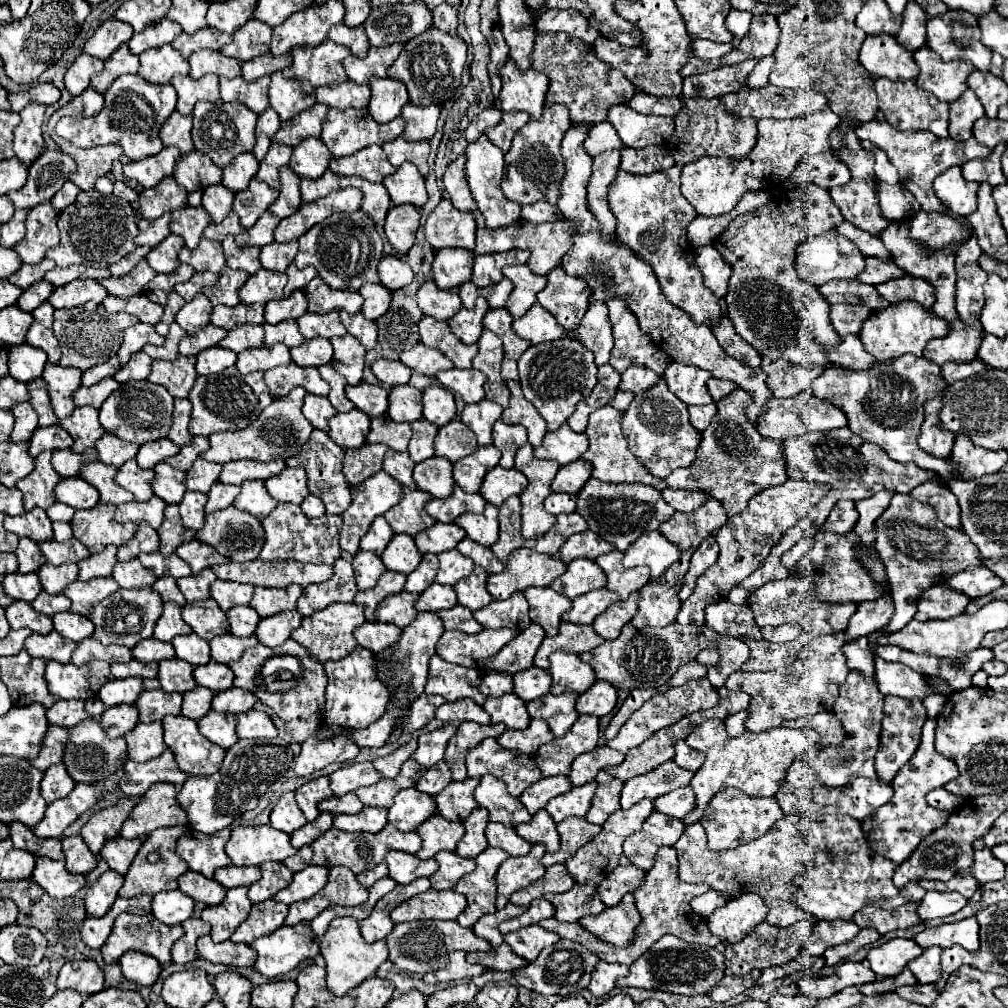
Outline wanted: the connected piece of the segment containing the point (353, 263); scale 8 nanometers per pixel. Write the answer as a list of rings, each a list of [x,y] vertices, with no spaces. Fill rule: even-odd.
[[[355,210],[353,214],[333,214],[313,226],[313,230],[305,232],[299,238],[299,252],[295,256],[295,264],[299,268],[315,266],[319,276],[335,290],[353,290],[367,282],[377,284],[377,264],[383,258],[383,240],[375,228],[375,222],[363,212]]]

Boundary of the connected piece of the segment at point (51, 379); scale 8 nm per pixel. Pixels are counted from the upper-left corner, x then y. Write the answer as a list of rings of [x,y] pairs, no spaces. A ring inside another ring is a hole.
[[[47,364],[43,372],[43,380],[49,386],[51,404],[55,416],[63,420],[65,416],[73,414],[73,392],[81,386],[81,370],[79,368],[63,368],[59,364]]]

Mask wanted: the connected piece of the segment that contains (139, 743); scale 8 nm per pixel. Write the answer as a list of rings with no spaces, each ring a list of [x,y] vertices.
[[[139,722],[139,726],[125,736],[125,740],[129,746],[129,758],[135,762],[153,760],[167,748],[163,742],[163,722]]]

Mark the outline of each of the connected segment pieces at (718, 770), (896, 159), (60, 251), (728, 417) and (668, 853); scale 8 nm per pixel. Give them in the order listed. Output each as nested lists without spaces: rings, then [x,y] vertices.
[[[711,718],[711,720],[705,720],[701,726],[695,726],[691,730],[691,734],[685,738],[685,742],[691,748],[705,752],[705,756],[707,756],[705,764],[695,772],[693,782],[691,782],[691,788],[697,796],[697,810],[693,810],[683,820],[685,824],[693,824],[693,822],[701,820],[703,810],[707,808],[707,802],[711,800],[711,796],[729,786],[735,786],[751,796],[777,794],[777,790],[781,788],[781,784],[787,776],[787,768],[797,760],[797,756],[819,746],[819,734],[811,728],[789,730],[789,728],[777,726],[767,732],[759,732],[759,734],[747,732],[739,738],[731,738],[725,732],[725,722],[719,718]]]
[[[865,122],[859,124],[857,132],[855,132],[861,140],[869,140],[873,142],[879,150],[885,150],[885,154],[889,156],[891,164],[899,170],[901,176],[901,184],[917,198],[917,202],[921,204],[921,210],[925,212],[933,212],[933,210],[943,210],[941,200],[933,194],[933,180],[945,172],[951,166],[963,166],[969,160],[975,158],[987,158],[991,154],[991,150],[987,146],[981,146],[975,138],[969,138],[965,142],[957,142],[953,138],[937,138],[935,134],[929,132],[901,132],[901,130],[893,130],[893,126],[889,126],[887,122]]]
[[[99,190],[79,192],[75,202],[69,204],[59,214],[57,224],[61,232],[61,242],[57,248],[49,250],[45,256],[55,260],[59,268],[65,268],[71,264],[107,268],[137,248],[133,244],[133,238],[137,236],[135,210],[131,208],[129,202],[113,194],[101,194]]]
[[[737,388],[727,398],[717,402],[717,416],[711,426],[703,432],[697,458],[689,468],[675,470],[667,482],[675,490],[705,490],[713,498],[717,498],[727,514],[735,516],[745,510],[749,500],[761,490],[787,482],[785,474],[785,458],[783,458],[783,442],[765,438],[757,432],[757,428],[749,422],[745,414],[745,406],[749,406],[751,394]]]
[[[663,846],[657,852],[657,856],[655,856],[653,868],[645,876],[643,888],[637,888],[633,892],[635,902],[641,908],[641,924],[639,924],[637,934],[633,936],[633,942],[629,946],[621,948],[621,946],[613,946],[609,942],[603,942],[603,940],[595,938],[591,932],[587,932],[577,922],[569,924],[569,922],[559,922],[555,918],[549,918],[549,920],[541,920],[539,924],[543,928],[551,930],[551,932],[557,932],[561,938],[567,938],[567,940],[583,944],[587,950],[591,950],[593,954],[597,954],[605,962],[619,962],[619,964],[631,966],[645,950],[649,950],[665,934],[673,934],[673,936],[677,936],[677,938],[681,938],[685,942],[697,942],[697,944],[703,944],[703,946],[717,946],[721,942],[721,938],[717,938],[715,934],[709,934],[709,926],[705,926],[707,920],[701,918],[699,914],[695,914],[691,904],[689,904],[695,896],[699,896],[699,894],[703,894],[707,890],[709,890],[709,886],[705,886],[705,884],[687,884],[687,882],[679,880],[679,874],[677,874],[677,852],[675,852],[673,846]]]

